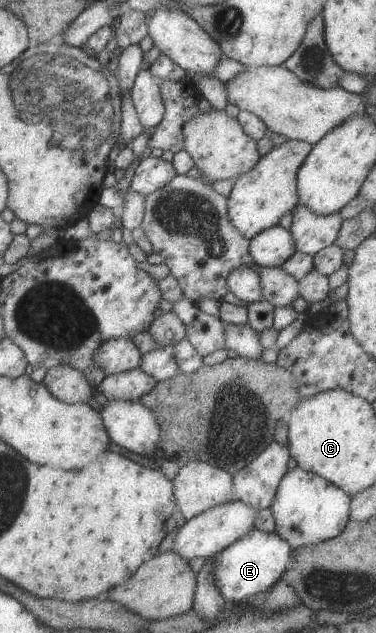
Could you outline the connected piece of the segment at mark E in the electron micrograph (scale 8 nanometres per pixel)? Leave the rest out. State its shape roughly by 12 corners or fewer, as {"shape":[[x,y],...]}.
{"shape":[[253,529],[214,556],[229,601],[271,589],[294,565],[275,533]]}

